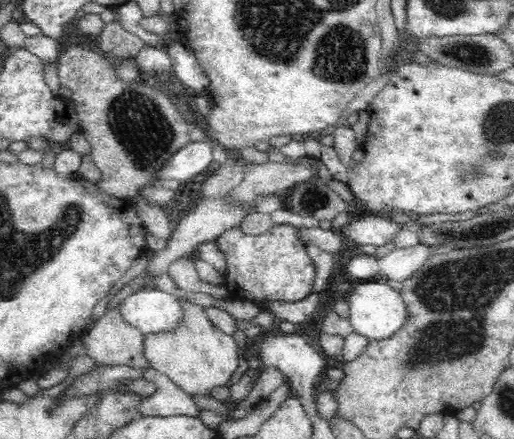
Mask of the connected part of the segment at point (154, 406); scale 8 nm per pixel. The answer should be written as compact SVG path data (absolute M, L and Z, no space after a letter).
M151 366L144 371L143 376L154 382L156 390L137 402L135 408L137 414L141 414L142 417L171 414L198 416L199 409L193 402L192 397L174 384L168 376Z

